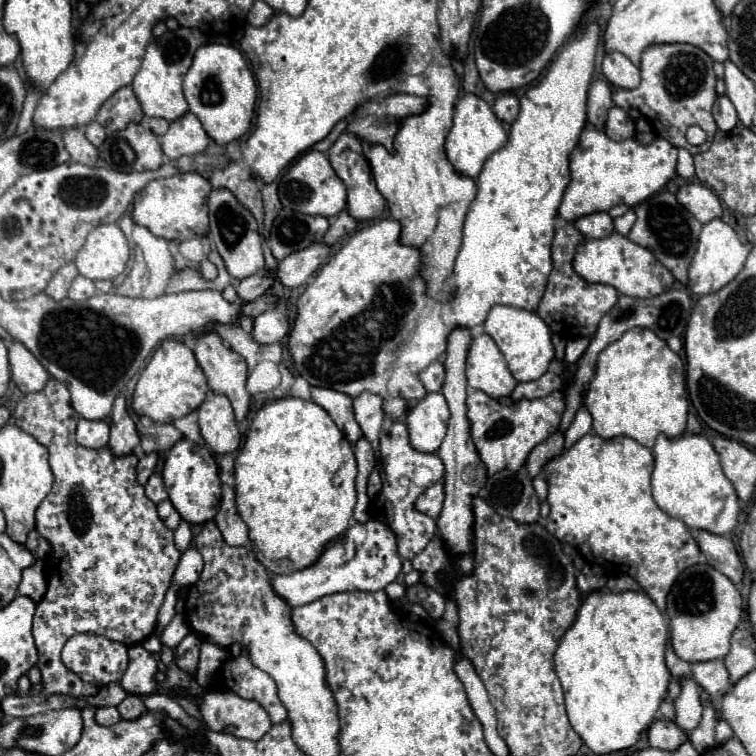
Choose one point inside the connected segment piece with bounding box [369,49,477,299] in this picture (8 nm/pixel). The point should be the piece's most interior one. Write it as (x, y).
(423, 193)

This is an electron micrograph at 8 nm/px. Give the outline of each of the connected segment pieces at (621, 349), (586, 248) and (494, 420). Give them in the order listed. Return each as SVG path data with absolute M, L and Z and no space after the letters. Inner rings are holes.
M635 327L625 331L621 339L611 343L597 357L595 377L585 397L585 407L593 417L593 431L603 439L625 435L649 449L659 433L671 439L685 433L689 401L683 369L679 355L651 333L651 329ZM673 365L677 367L675 373L671 373Z
M613 233L605 239L589 239L577 247L573 269L589 283L603 283L615 287L629 297L655 297L673 287L675 277L665 265L655 261L653 253L641 245L635 245L627 237Z
M471 391L467 397L467 417L471 423L471 437L479 451L479 457L487 465L489 475L501 469L519 469L529 451L545 441L551 433L559 429L561 415L565 409L565 399L561 391L553 391L541 399L521 399L511 407L501 405L499 401L487 397L483 391Z

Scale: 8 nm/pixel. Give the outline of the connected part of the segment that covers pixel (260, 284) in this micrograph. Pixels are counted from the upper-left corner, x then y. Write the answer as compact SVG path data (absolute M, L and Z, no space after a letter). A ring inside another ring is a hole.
M251 275L251 277L243 279L243 281L239 281L237 297L239 297L239 301L255 301L257 297L261 297L271 287L271 283L273 283L271 277Z

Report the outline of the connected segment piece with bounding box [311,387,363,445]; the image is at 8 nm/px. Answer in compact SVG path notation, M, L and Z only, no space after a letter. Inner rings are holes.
M311 387L311 397L313 401L323 407L329 417L335 421L335 425L343 431L345 439L355 445L363 433L353 417L353 399L339 393L339 391L333 391L333 389L323 389L323 387Z

